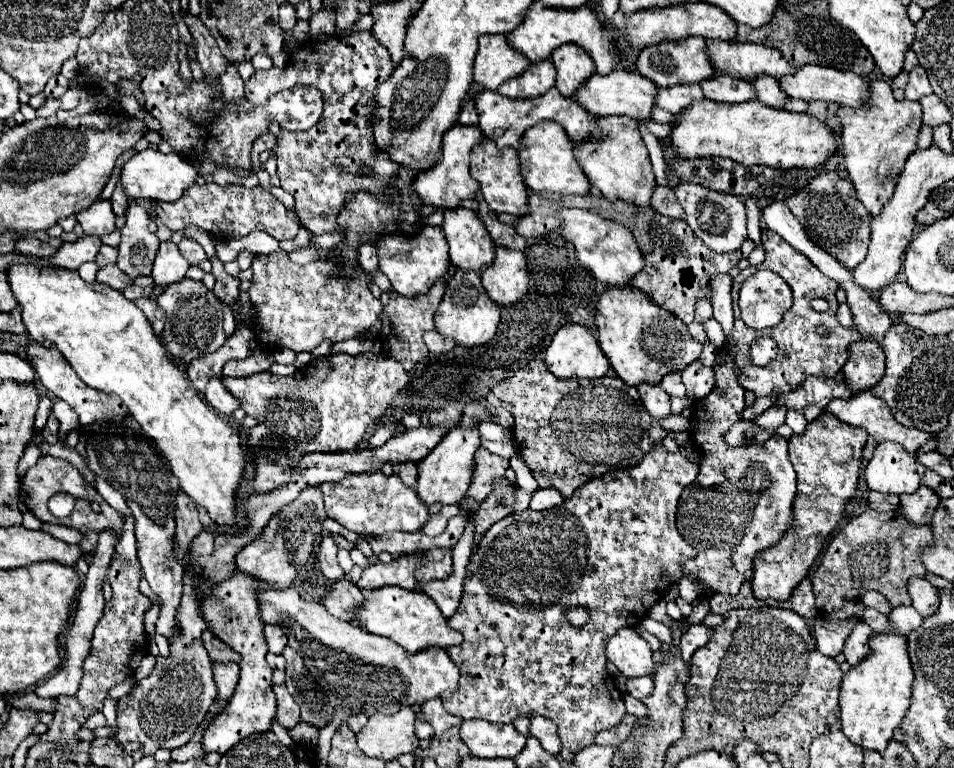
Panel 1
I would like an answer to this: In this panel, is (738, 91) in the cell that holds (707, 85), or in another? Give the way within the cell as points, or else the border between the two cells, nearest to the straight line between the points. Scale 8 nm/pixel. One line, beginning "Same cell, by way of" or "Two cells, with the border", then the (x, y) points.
Same cell, by way of (739, 94)

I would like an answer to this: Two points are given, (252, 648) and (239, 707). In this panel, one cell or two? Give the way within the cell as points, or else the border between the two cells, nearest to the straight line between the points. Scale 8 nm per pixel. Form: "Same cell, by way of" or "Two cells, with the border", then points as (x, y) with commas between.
Same cell, by way of (255, 678)

